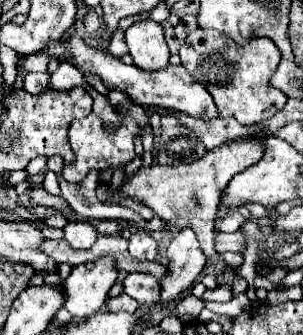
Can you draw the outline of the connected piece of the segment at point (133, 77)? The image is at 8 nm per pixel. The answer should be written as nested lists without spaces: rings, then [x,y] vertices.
[[[77,34],[69,38],[69,50],[63,46],[61,40],[57,40],[57,42],[53,42],[53,46],[45,48],[45,52],[57,56],[59,60],[75,58],[81,72],[99,74],[109,90],[121,90],[121,92],[125,92],[135,102],[145,102],[149,106],[165,106],[169,110],[183,112],[183,114],[189,114],[189,116],[195,116],[195,118],[205,118],[205,120],[211,120],[211,118],[219,116],[217,114],[217,106],[215,106],[211,94],[201,84],[197,84],[191,78],[191,74],[181,64],[179,66],[171,66],[169,64],[165,70],[145,72],[145,70],[139,70],[133,64],[129,64],[129,66],[123,64],[117,56],[111,56],[109,52],[101,52],[97,48],[87,46]]]

